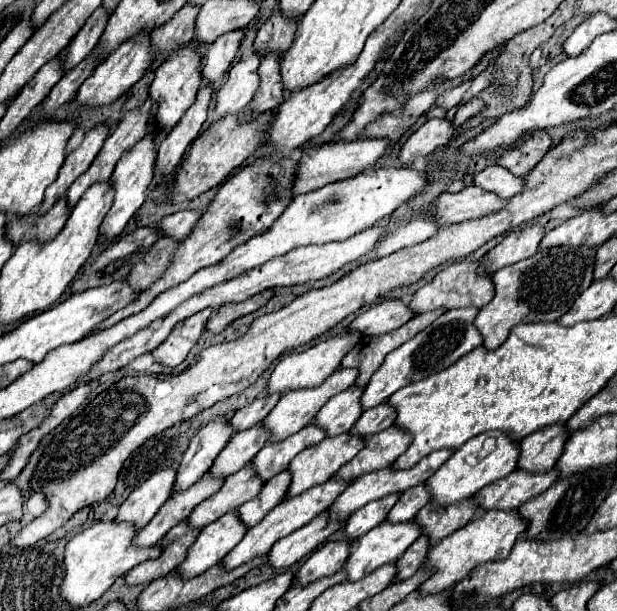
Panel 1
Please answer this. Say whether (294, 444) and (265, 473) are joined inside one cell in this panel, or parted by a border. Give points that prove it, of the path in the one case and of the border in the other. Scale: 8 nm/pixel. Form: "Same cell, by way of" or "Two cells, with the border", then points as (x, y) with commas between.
Same cell, by way of (266, 473)

